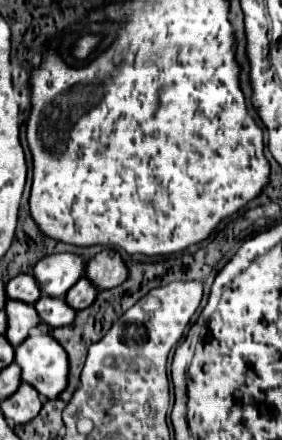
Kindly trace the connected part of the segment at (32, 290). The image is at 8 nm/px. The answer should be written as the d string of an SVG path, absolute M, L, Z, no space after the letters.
M19 274L13 280L9 280L5 286L5 292L9 300L21 300L27 304L35 304L37 298L41 296L39 286L31 274Z

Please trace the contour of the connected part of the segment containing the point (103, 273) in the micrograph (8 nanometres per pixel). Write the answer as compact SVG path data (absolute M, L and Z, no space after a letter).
M103 250L87 262L85 278L89 278L97 290L109 290L127 278L127 268L115 250Z

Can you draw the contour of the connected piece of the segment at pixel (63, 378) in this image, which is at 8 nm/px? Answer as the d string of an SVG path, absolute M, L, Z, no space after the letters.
M49 334L25 338L15 348L15 362L21 366L21 380L45 398L57 398L67 386L67 354Z

